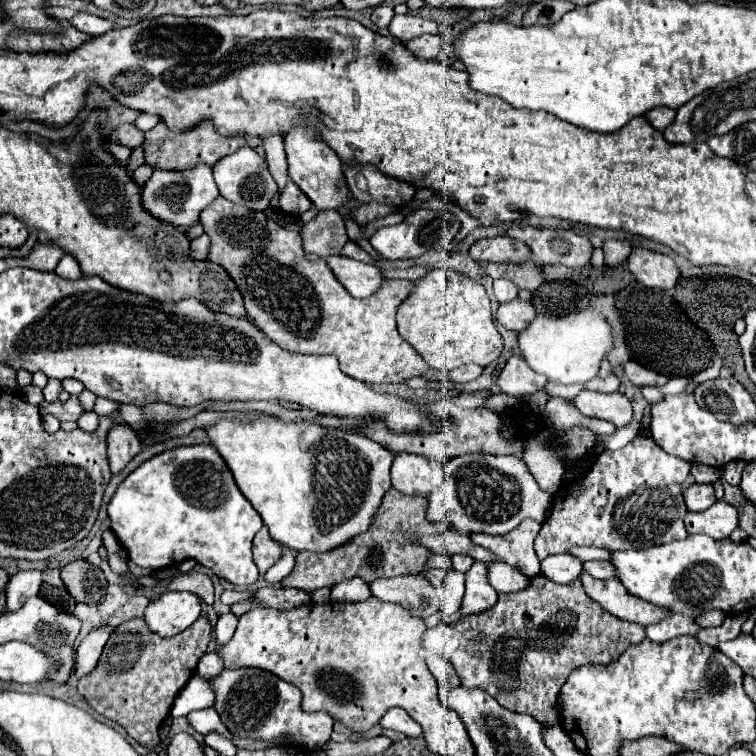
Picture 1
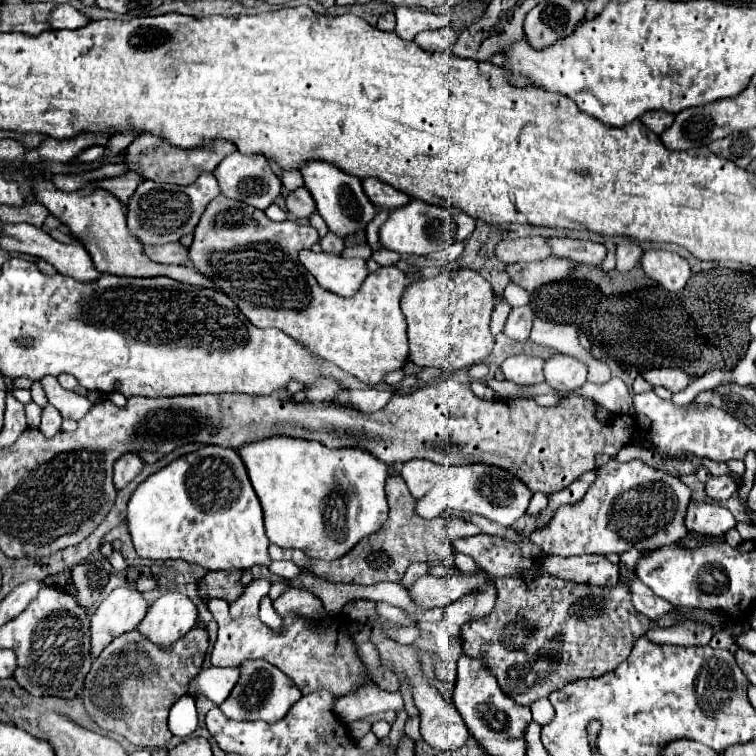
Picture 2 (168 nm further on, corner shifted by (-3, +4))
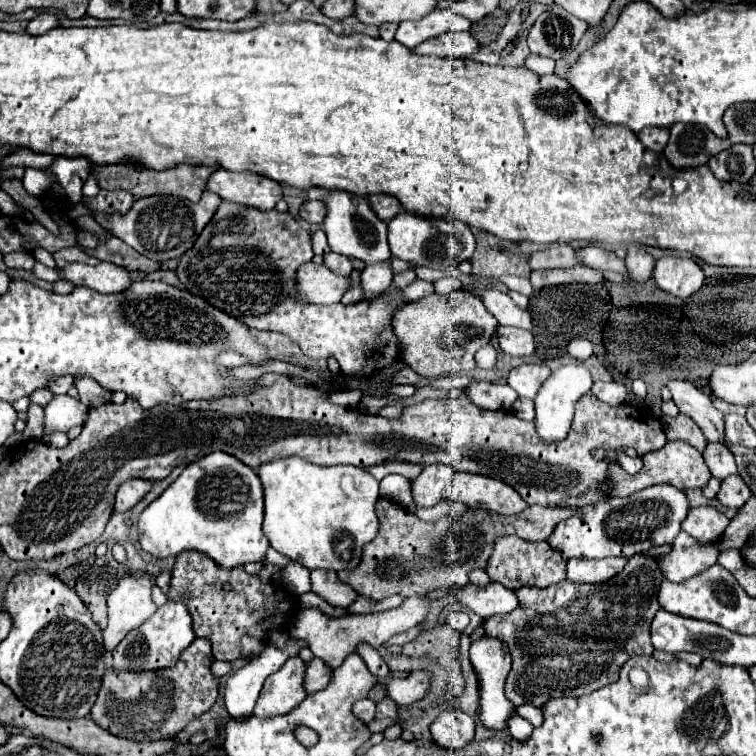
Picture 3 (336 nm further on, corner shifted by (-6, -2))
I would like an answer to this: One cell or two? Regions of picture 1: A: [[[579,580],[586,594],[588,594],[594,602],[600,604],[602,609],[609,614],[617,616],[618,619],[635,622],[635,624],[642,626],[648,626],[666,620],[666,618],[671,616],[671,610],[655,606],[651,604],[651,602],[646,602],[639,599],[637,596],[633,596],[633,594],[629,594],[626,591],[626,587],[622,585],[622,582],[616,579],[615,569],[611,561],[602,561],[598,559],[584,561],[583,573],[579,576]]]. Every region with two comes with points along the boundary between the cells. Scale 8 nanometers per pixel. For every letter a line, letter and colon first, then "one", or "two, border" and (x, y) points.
A: two, border (583, 571), (585, 570), (594, 578), (615, 578)

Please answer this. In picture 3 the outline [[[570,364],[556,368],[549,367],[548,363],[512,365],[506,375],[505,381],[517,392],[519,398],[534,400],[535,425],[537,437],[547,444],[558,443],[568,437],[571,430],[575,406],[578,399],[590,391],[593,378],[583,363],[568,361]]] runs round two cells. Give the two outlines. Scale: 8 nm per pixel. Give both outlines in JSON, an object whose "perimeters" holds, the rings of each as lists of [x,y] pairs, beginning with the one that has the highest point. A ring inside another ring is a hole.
{"perimeters":[[[[568,361],[570,364],[560,366],[558,370],[552,369],[549,378],[544,385],[538,390],[534,397],[535,416],[533,425],[535,425],[537,437],[540,441],[547,444],[558,443],[568,437],[571,430],[573,416],[575,414],[575,406],[578,399],[590,391],[593,378],[590,376],[589,370],[584,367],[583,363]]],[[[548,363],[512,365],[505,381],[517,392],[519,398],[534,399],[540,387],[549,378],[552,367]]]]}

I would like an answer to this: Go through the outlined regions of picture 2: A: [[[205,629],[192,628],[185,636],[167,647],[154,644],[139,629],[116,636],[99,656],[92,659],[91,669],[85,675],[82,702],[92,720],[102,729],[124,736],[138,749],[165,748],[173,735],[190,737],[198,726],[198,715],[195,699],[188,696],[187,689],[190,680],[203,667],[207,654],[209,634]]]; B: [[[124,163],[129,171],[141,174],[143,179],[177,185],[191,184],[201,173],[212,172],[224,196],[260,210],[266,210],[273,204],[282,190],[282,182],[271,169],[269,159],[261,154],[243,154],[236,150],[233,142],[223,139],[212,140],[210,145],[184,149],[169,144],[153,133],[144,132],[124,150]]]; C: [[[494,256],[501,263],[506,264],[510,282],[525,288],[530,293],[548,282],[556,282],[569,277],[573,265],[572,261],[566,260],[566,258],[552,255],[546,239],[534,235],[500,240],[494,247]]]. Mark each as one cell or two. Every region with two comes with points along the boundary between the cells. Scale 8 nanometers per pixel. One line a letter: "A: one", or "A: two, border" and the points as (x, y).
A: two, border (187, 695), (183, 695), (168, 712), (167, 726), (173, 734)
B: two, border (235, 148), (223, 159), (212, 171)
C: two, border (551, 255), (549, 254), (535, 261), (515, 261), (506, 265)

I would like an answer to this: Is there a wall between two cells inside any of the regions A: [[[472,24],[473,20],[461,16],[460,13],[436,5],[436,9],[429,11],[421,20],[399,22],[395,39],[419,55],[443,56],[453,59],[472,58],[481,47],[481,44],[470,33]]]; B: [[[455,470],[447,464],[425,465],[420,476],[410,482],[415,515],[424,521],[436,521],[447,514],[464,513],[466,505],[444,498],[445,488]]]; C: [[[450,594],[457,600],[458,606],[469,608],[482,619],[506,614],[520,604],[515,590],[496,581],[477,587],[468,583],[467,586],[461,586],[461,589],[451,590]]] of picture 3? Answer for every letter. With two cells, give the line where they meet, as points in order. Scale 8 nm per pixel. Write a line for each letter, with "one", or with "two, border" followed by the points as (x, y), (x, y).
A: two, border (469, 31), (448, 30), (434, 37), (429, 37), (412, 49)
B: two, border (444, 498), (438, 504), (429, 507), (415, 505)
C: one

